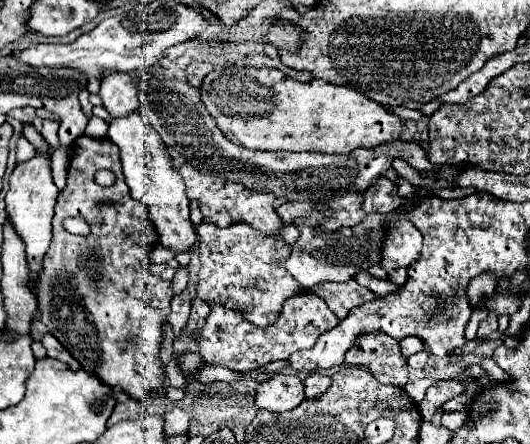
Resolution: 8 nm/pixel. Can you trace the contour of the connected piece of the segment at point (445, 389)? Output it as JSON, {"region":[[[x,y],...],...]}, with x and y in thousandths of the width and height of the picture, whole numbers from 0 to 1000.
{"region":[[[847,854],[847,858],[825,858],[821,867],[813,867],[806,876],[806,890],[802,899],[791,908],[791,926],[798,935],[798,948],[809,948],[817,939],[817,930],[847,899],[855,899],[858,890],[866,885],[885,885],[885,890],[896,890],[896,881],[904,881],[904,867],[900,863],[889,863],[881,872],[874,872],[870,863],[858,863],[858,854]]]}

